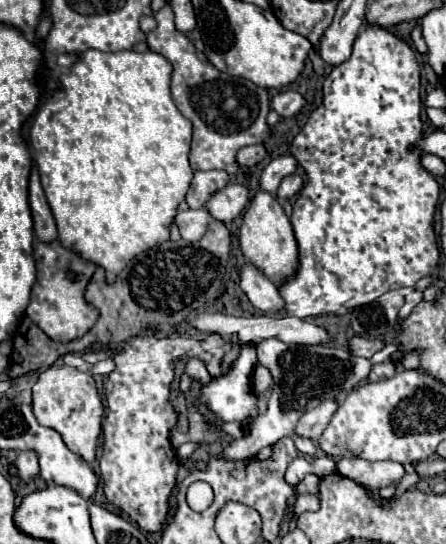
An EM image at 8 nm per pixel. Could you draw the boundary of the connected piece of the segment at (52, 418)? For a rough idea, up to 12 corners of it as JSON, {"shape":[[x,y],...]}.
{"shape":[[41,371],[33,413],[95,461],[103,403],[91,373]]}

